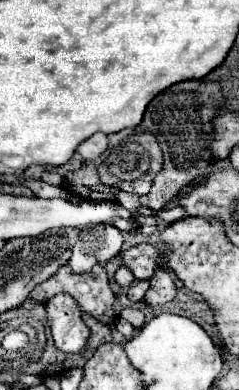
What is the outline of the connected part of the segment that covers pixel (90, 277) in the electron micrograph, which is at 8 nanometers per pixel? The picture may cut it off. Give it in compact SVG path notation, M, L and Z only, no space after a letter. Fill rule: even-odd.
M68 265L60 267L56 275L34 287L34 299L50 299L56 293L70 293L86 313L102 323L110 323L114 313L108 313L108 275L104 267L96 265L88 273L72 273Z

